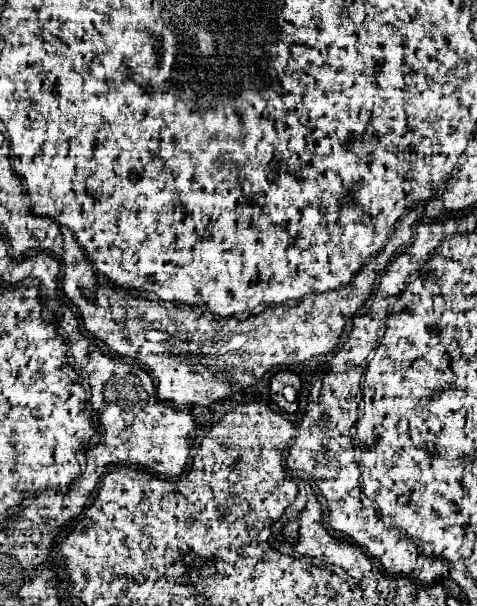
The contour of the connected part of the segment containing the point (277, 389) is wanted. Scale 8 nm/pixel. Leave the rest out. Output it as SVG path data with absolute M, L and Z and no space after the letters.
M284 370L284 372L278 372L278 374L272 376L272 382L270 382L270 398L272 398L280 408L286 408L286 406L288 406L288 402L286 402L284 396L282 396L282 388L288 386L288 384L294 386L296 390L302 388L302 380L300 380L300 376L298 376L296 372Z

